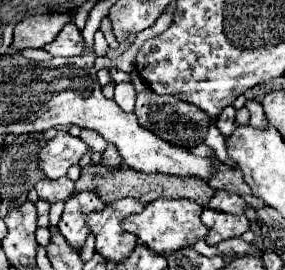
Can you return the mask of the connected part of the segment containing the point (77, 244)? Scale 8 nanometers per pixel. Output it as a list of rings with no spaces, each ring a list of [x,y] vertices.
[[[81,192],[81,194],[73,194],[63,210],[63,216],[57,224],[61,236],[67,240],[67,244],[73,250],[79,250],[87,236],[89,236],[89,228],[85,224],[85,216],[89,212],[99,212],[105,204],[97,198],[97,194],[93,192]]]

